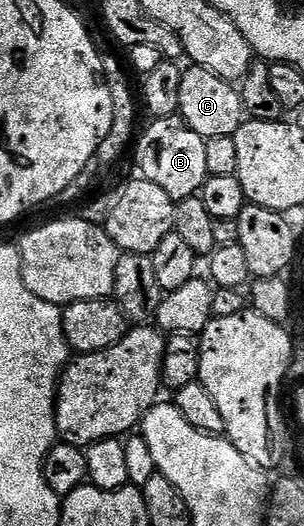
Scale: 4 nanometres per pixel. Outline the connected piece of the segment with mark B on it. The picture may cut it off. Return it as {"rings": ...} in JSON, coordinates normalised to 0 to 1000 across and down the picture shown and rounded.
{"rings":[[[586,219],[526,221],[493,232],[500,236],[474,251],[467,245],[438,281],[444,312],[457,317],[454,333],[497,346],[503,354],[530,354],[530,361],[543,361],[543,369],[556,369],[556,376],[579,384],[658,371],[684,337],[674,316],[681,268]]]}

